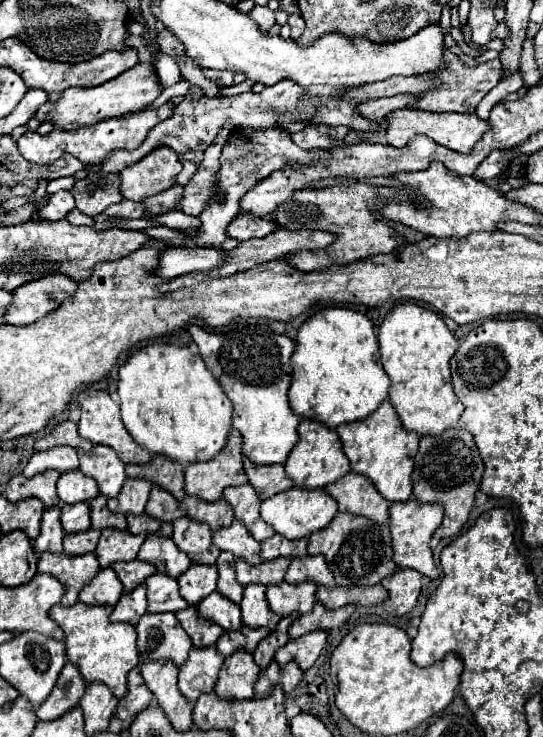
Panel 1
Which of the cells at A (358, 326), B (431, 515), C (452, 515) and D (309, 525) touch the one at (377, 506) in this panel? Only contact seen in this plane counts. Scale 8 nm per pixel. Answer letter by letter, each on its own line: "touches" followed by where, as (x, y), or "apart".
A: apart
B: touches (388, 513)
C: apart
D: touches (332, 498)

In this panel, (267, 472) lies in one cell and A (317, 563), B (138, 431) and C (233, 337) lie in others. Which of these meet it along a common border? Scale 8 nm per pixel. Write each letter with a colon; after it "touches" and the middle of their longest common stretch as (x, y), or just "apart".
A: apart
B: apart
C: touches (262, 464)

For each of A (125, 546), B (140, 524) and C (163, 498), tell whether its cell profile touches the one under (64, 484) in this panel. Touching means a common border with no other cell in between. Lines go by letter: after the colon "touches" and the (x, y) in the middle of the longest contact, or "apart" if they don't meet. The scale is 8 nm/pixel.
A: apart
B: apart
C: apart

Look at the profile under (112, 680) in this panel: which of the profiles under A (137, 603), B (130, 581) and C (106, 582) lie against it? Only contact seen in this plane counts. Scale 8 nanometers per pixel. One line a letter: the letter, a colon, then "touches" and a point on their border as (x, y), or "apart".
A: touches (119, 621)
B: apart
C: touches (95, 604)

